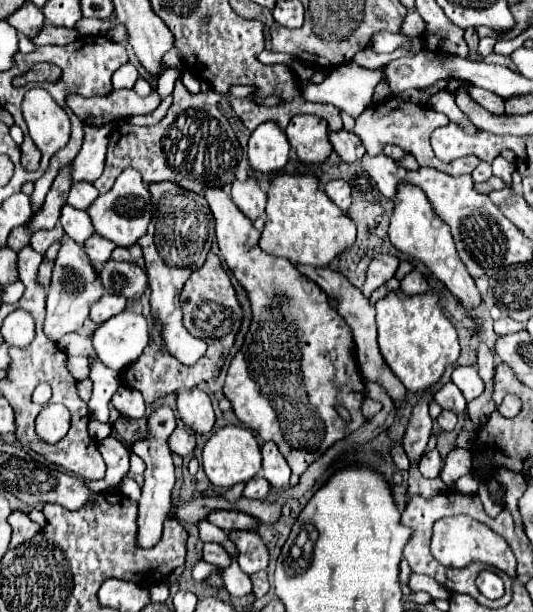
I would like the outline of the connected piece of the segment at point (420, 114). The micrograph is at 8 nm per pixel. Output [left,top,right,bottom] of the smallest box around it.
[354,97,480,175]

